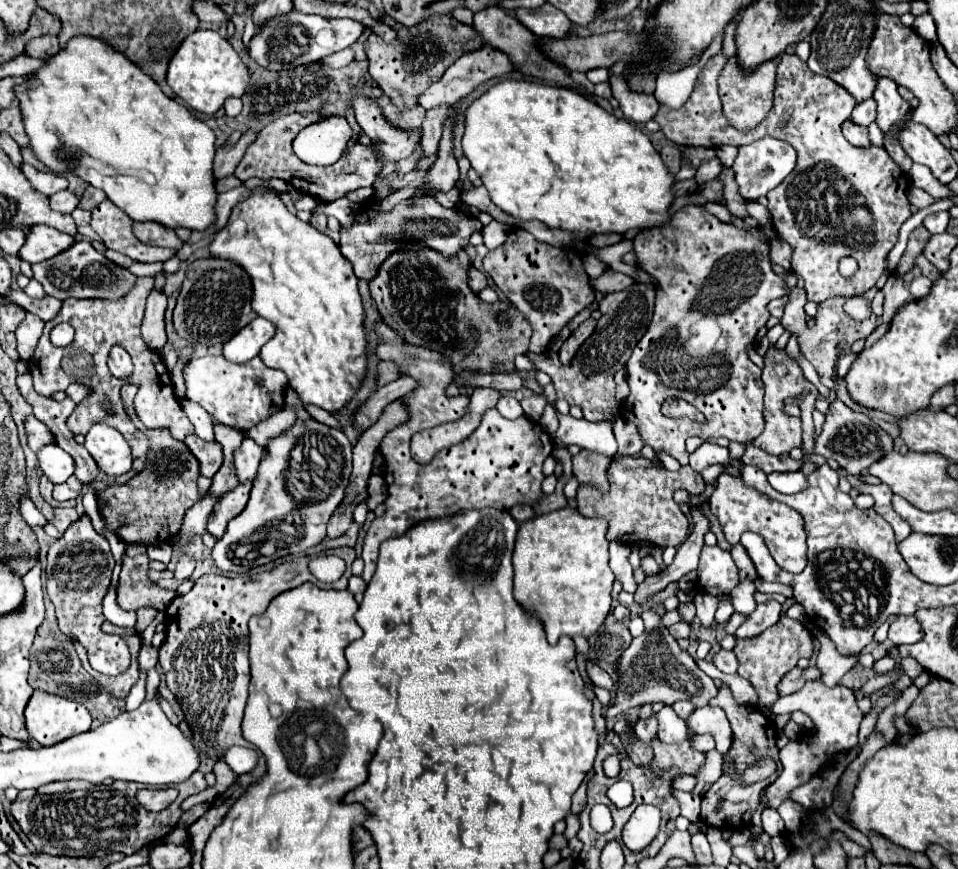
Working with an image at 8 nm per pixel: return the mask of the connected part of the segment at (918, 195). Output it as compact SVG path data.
M910 190L908 192L908 200L910 200L910 204L912 206L916 206L916 208L926 208L926 206L930 206L930 204L934 204L936 202L936 198L934 196L930 196L926 190Z

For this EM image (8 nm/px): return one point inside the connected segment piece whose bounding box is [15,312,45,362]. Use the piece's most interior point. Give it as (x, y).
(30, 329)

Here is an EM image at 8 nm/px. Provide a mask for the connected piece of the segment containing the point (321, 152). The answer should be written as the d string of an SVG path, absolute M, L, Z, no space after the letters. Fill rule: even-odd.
M326 116L298 132L292 146L302 162L328 166L340 158L350 136L352 128L344 116Z

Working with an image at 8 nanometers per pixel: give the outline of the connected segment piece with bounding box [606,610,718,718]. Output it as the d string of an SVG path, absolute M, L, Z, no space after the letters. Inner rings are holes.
M646 610L642 614L644 632L632 640L628 650L618 660L618 688L616 702L608 708L608 716L614 718L620 712L626 712L632 706L646 702L664 702L674 704L676 700L690 700L694 706L706 706L710 698L718 694L712 678L708 678L694 662L694 658L678 646L678 642L670 636L668 628L662 624L660 616Z

